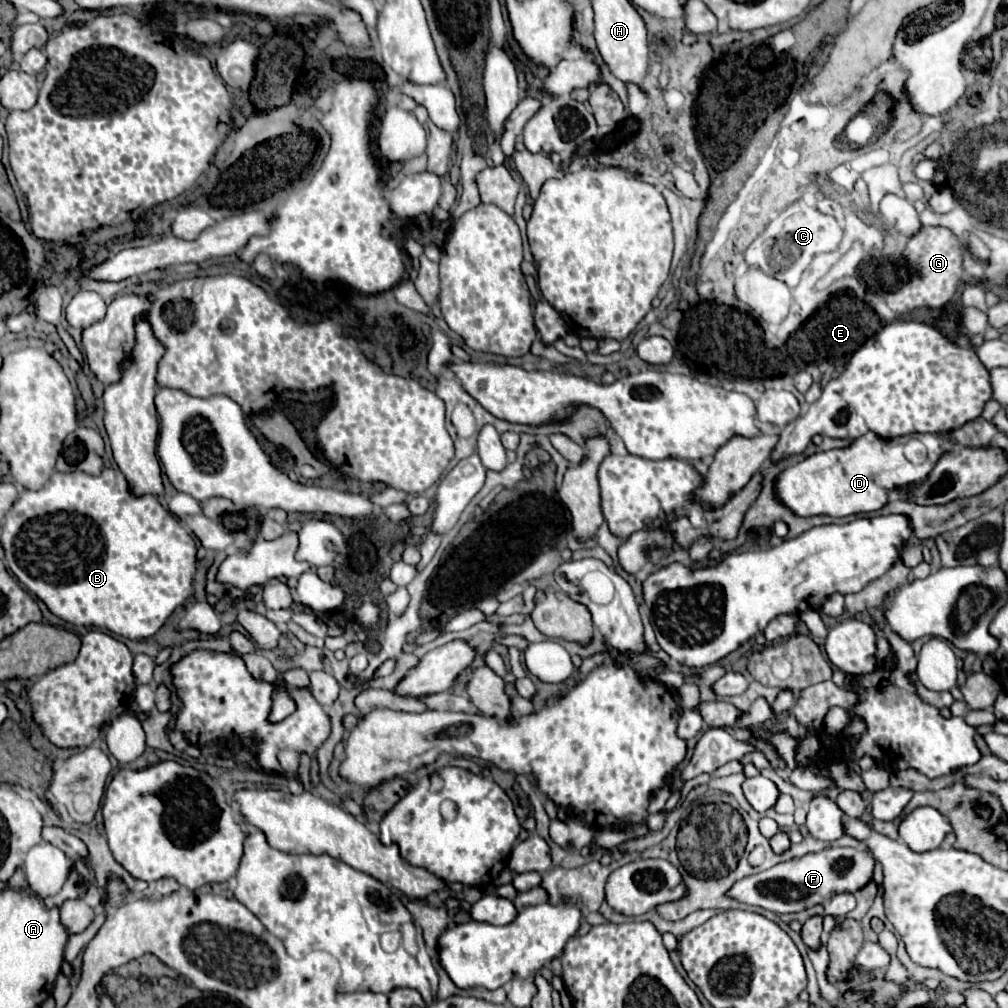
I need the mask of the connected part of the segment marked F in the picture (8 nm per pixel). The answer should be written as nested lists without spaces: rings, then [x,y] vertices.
[[[828,848],[816,854],[806,854],[804,858],[798,860],[782,862],[766,872],[752,874],[744,880],[738,880],[726,894],[736,902],[748,906],[762,906],[778,914],[800,912],[804,908],[828,900],[832,894],[856,892],[864,888],[872,878],[872,870],[874,870],[874,858],[868,850]]]

